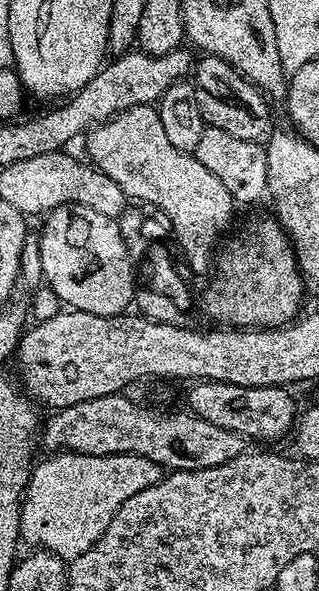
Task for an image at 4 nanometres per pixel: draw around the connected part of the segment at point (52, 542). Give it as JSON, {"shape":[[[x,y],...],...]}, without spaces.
{"shape":[[[55,452],[43,463],[36,465],[27,482],[27,489],[19,507],[19,536],[31,548],[47,551],[58,558],[70,560],[81,556],[81,552],[89,552],[97,540],[109,526],[109,520],[129,500],[129,496],[137,496],[145,488],[157,484],[161,477],[161,468],[153,460],[138,458],[136,454],[110,454],[109,456],[93,456],[92,454],[73,454]]]}

